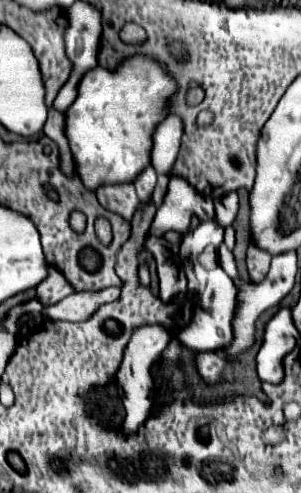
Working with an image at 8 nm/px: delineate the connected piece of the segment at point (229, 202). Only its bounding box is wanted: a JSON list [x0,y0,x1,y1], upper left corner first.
[215,193,239,227]

